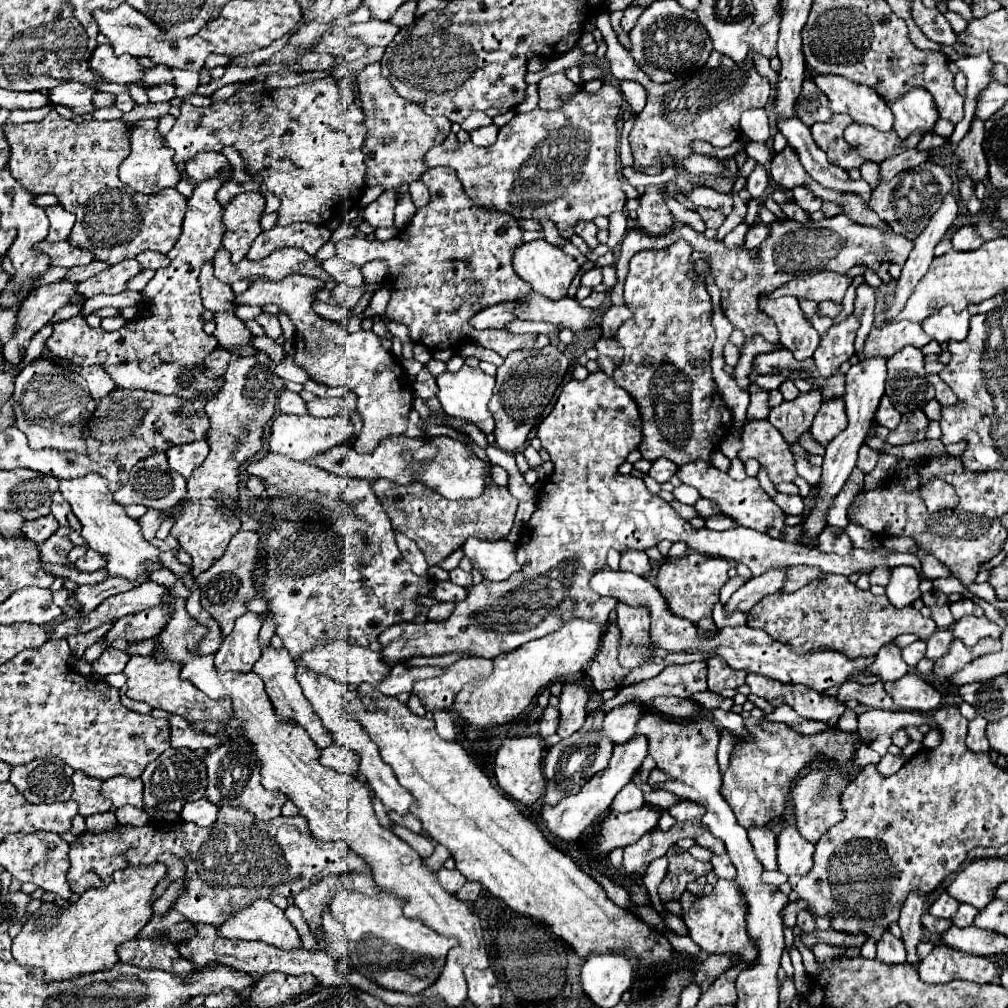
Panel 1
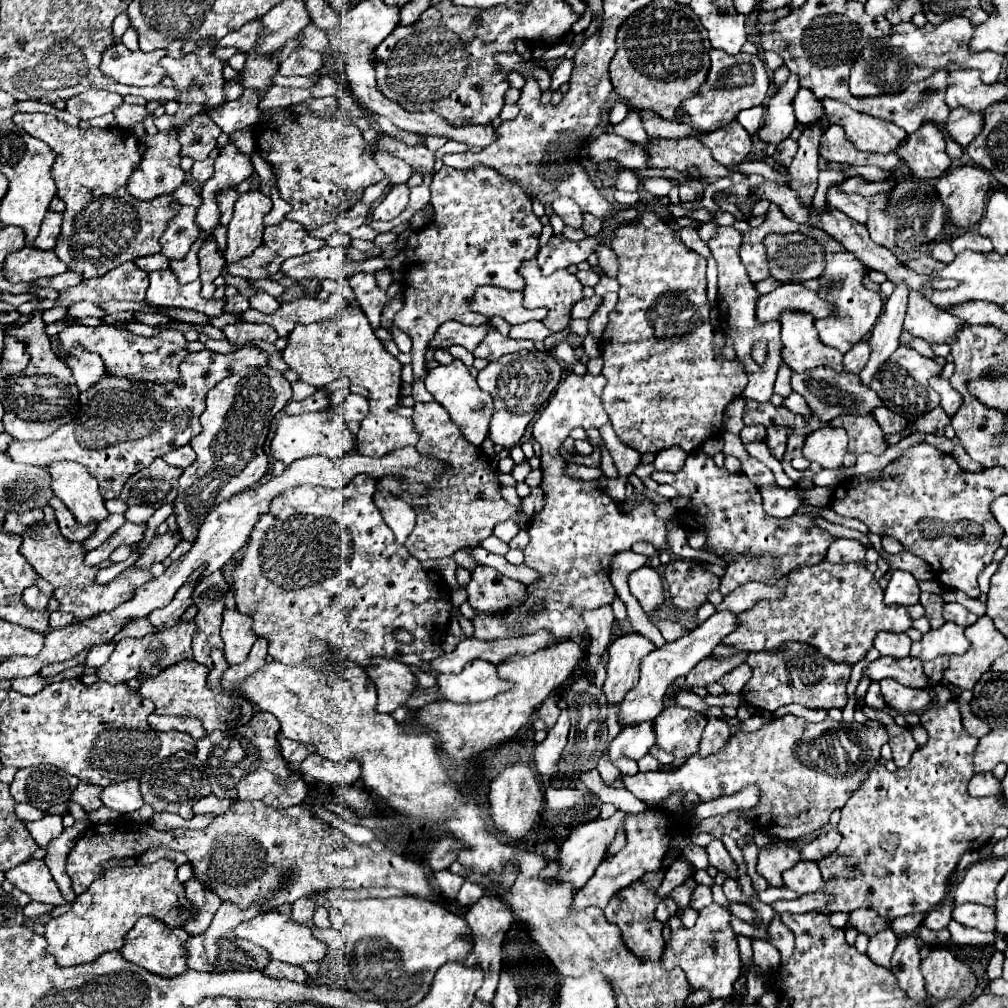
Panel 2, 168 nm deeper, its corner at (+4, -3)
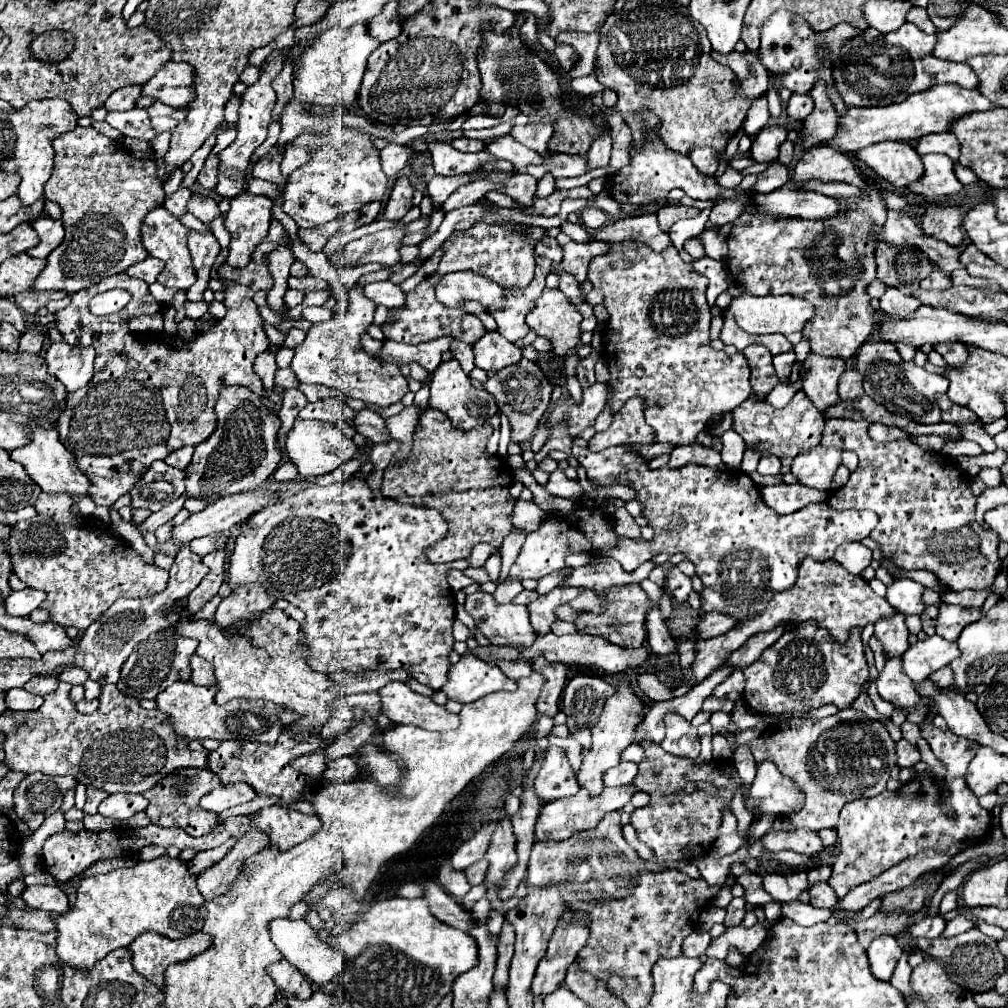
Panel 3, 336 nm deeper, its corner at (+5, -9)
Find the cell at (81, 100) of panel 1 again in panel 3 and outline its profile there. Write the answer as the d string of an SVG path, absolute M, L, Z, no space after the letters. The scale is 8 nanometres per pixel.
M123 87L115 93L111 93L111 97L107 97L105 101L105 109L107 111L129 111L135 107L135 99L141 95L141 87Z

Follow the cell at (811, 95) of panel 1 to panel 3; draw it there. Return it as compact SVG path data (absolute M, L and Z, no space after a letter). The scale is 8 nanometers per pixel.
M791 95L791 99L789 99L789 103L787 103L787 113L789 113L789 117L793 117L793 119L797 119L797 121L805 121L809 115L811 115L811 111L813 111L813 101L811 101L811 97L807 95L807 97L803 97L803 95Z

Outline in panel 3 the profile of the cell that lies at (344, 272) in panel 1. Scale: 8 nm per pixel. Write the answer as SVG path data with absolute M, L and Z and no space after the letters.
M381 281L381 283L369 283L363 287L365 297L371 299L375 305L385 305L389 309L401 307L405 303L405 293L401 291L399 285L393 285L391 281Z

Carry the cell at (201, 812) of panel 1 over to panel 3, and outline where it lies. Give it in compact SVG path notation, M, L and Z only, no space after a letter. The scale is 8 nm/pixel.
M237 783L237 785L231 785L231 787L225 787L225 785L217 785L211 793L207 793L203 799L201 799L201 807L211 811L211 813L221 813L225 809L231 809L235 805L241 805L241 803L247 803L255 797L255 791L249 787L249 785L243 785L243 783Z

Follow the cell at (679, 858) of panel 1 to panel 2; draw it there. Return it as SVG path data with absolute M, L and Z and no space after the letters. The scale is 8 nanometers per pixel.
M676 861L676 863L666 871L666 877L664 877L664 883L662 883L658 895L660 895L660 897L666 897L674 887L678 887L680 883L684 883L684 879L690 877L690 875L692 875L690 865L688 865L686 861Z

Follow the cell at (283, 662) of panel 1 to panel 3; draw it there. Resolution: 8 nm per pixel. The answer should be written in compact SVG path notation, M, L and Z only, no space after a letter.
M325 749L315 751L307 757L299 757L299 759L293 759L291 761L291 767L295 767L299 773L315 779L323 773L323 769L327 767L327 755L325 755Z

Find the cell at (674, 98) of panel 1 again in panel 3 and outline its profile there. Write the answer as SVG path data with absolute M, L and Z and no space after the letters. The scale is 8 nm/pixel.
M713 51L713 59L717 63L727 65L735 73L735 91L741 97L747 97L747 101L755 101L765 95L771 73L767 73L767 69L761 65L755 53L745 51L745 53L721 55L719 51Z

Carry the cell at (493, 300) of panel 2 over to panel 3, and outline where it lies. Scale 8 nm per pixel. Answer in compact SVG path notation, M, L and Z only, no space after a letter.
M471 271L443 275L435 285L435 293L443 305L455 309L461 309L469 301L477 301L479 305L483 305L483 309L499 309L499 305L503 305L503 287Z

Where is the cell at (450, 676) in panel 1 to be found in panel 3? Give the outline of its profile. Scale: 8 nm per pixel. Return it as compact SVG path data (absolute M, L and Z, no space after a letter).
M463 655L455 665L451 665L449 681L441 687L449 699L463 705L473 703L489 693L511 689L515 689L513 679L509 679L499 667L487 665L473 655Z

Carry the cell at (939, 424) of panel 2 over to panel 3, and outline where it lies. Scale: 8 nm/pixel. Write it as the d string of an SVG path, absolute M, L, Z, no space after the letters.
M975 421L975 423L963 423L963 425L957 425L959 433L963 433L963 439L971 439L971 441L977 441L985 453L989 451L995 451L995 443L993 443L993 437L985 431L985 425L981 421Z

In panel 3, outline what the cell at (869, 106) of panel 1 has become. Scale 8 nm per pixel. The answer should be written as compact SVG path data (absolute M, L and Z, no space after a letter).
M903 141L871 145L867 149L859 149L855 157L895 187L905 187L909 181L915 181L923 175L921 157L909 143Z

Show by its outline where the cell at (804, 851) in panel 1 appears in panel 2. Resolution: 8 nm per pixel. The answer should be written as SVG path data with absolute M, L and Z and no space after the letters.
M802 861L796 867L784 871L784 883L788 889L806 895L806 893L818 893L824 889L824 881L820 877L820 869L812 861Z

